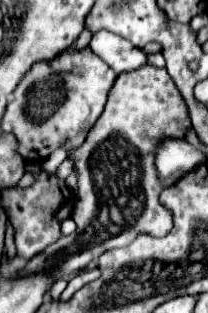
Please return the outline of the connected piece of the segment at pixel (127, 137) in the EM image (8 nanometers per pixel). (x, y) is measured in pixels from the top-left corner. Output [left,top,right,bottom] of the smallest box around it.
[20,64,190,276]

